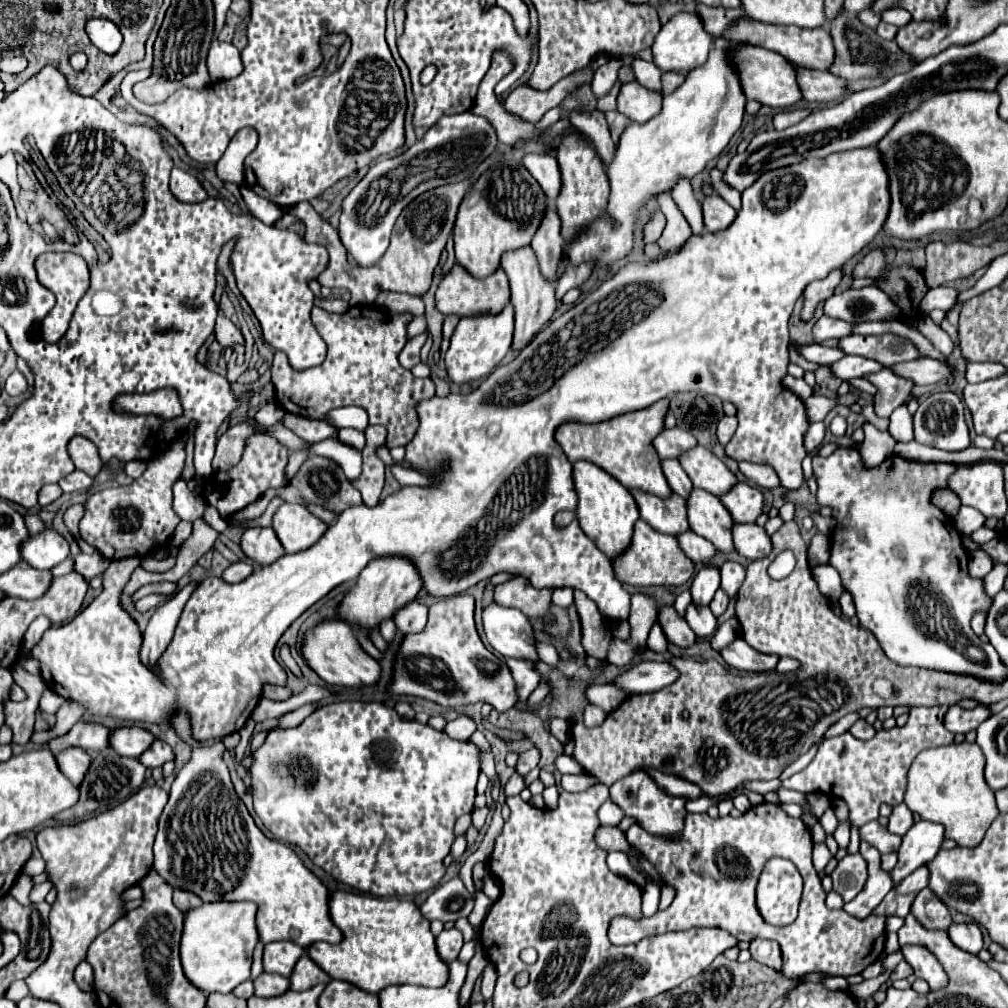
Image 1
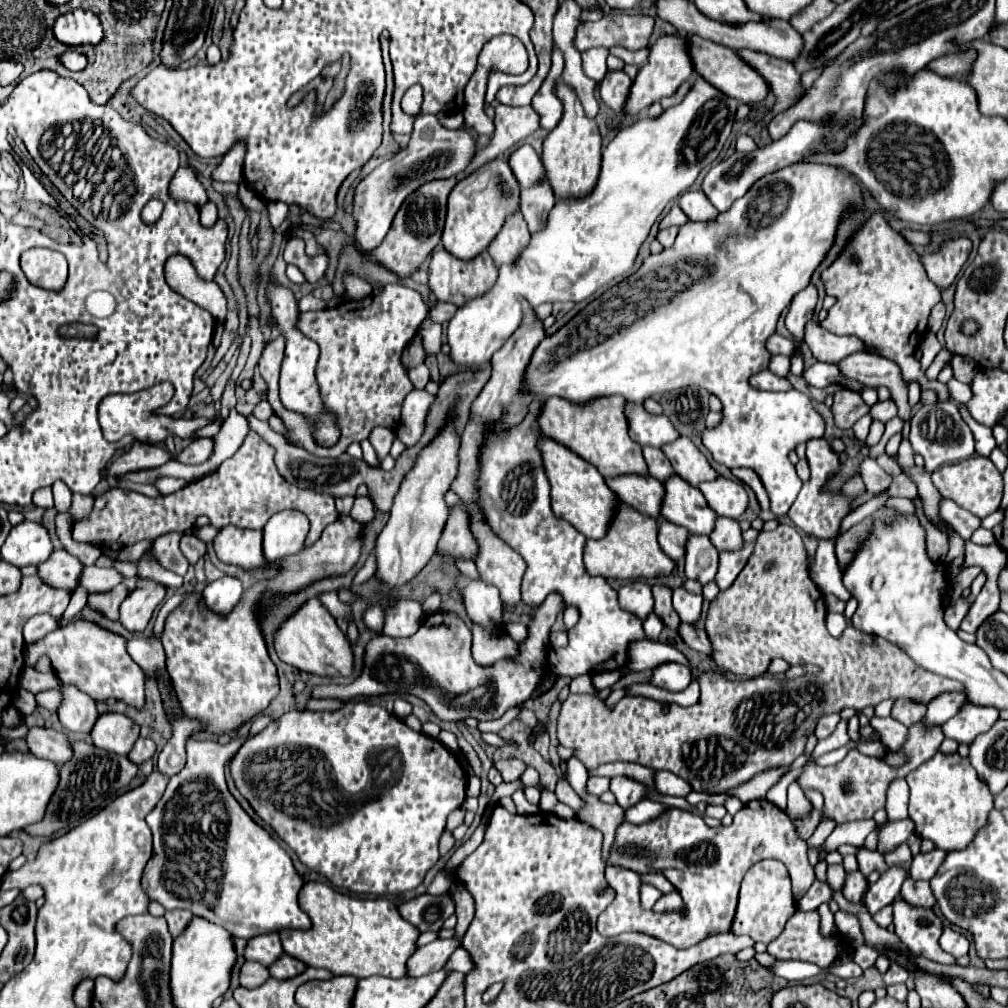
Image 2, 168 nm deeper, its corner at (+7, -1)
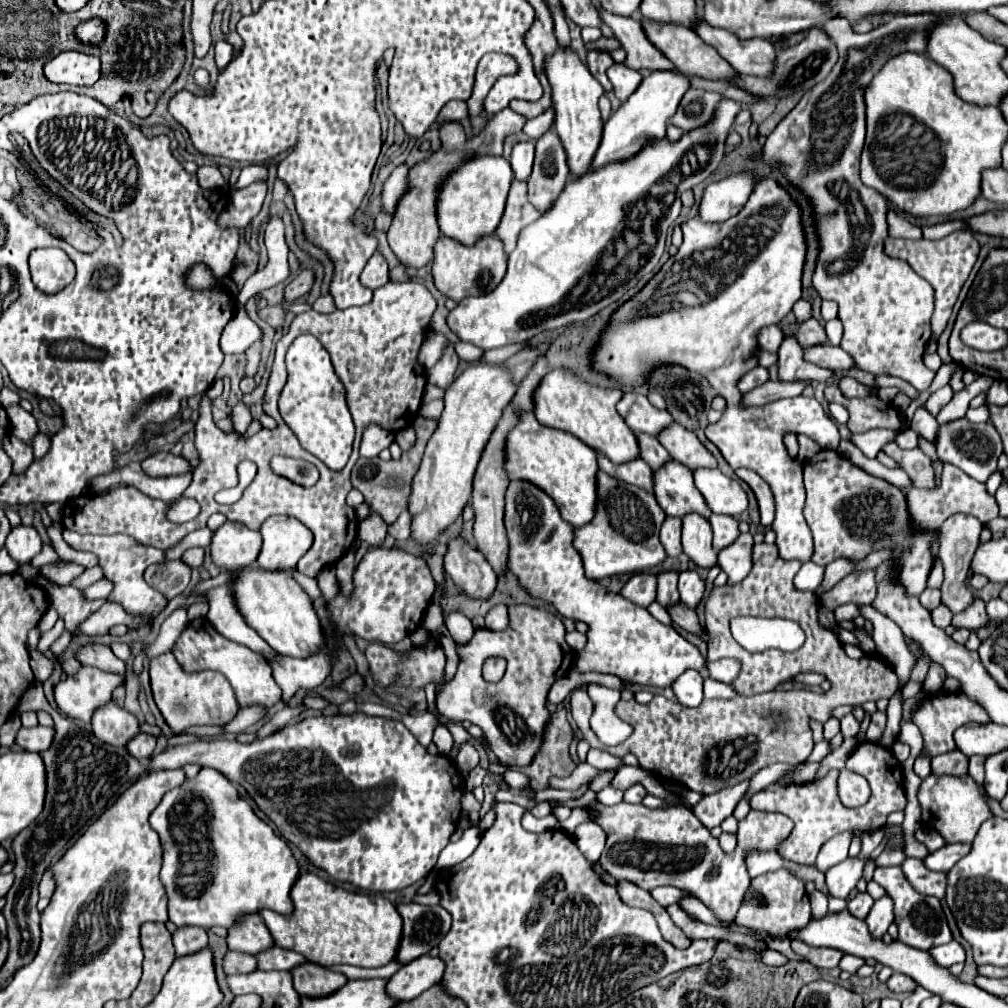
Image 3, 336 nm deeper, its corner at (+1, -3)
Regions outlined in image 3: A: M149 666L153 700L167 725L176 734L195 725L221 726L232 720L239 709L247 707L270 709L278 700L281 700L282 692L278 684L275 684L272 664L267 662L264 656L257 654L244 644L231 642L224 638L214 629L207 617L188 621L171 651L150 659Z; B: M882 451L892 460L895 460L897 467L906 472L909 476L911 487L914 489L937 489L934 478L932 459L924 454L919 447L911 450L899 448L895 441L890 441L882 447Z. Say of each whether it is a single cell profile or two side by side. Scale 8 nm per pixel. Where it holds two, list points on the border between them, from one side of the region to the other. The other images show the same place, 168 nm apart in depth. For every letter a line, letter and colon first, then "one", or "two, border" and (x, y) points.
A: two, border (170, 651), (177, 663), (189, 673), (204, 669), (221, 673), (227, 680), (239, 708)
B: one

